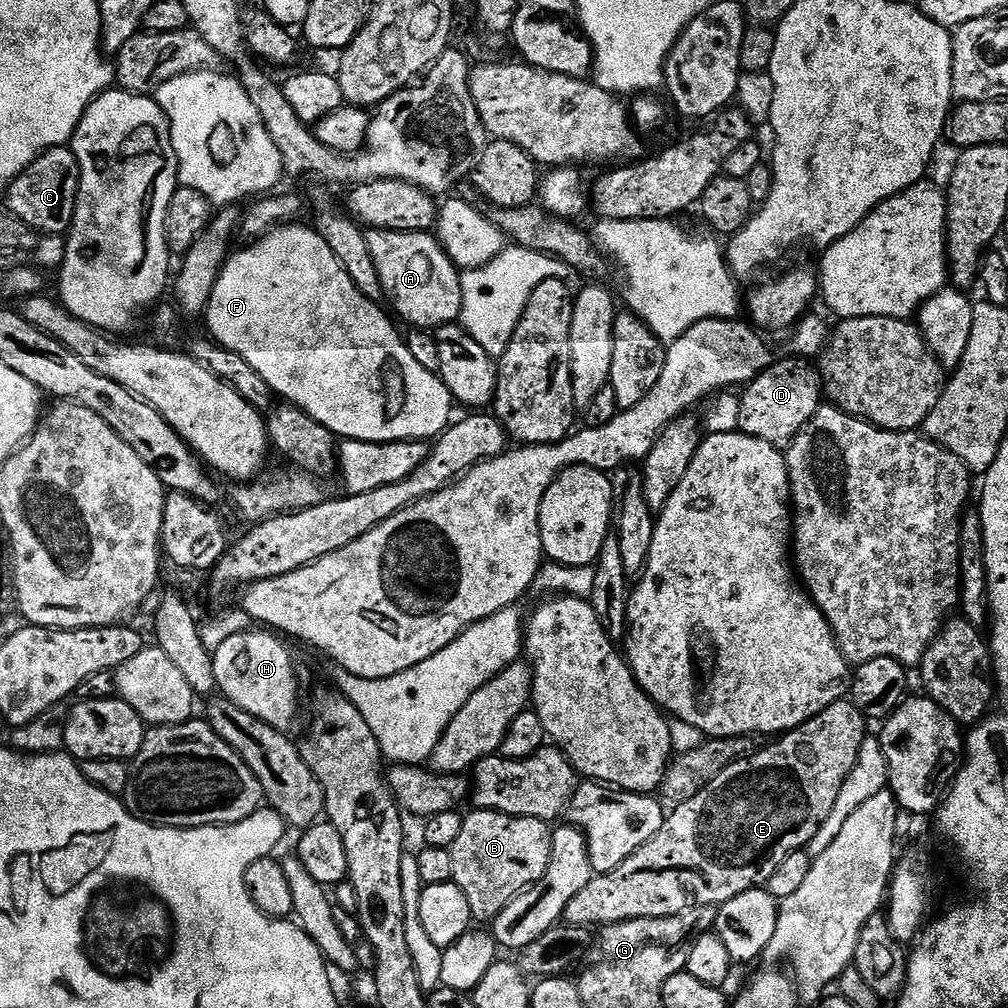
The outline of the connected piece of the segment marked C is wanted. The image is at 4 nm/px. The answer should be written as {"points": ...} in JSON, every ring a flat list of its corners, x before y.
{"points":[[71,147,52,148,42,153,27,170,16,176,6,193,6,207,37,233,59,236,72,227,79,189,80,163]]}

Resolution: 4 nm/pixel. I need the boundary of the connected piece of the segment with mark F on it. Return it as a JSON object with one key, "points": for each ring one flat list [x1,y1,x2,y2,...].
{"points":[[284,223,272,231,268,231,255,242,249,243,247,245,249,248,244,249,237,256,236,253,229,255,228,263,220,271,220,277,214,286,214,294,208,303,206,321,208,320,208,328,212,331,211,339,222,345,223,348,234,350,234,354,238,354,246,362,250,362,250,366,254,366,254,370,258,370,258,374,262,374,262,378,266,378,273,393,281,401,294,404,306,414,310,414,310,418,322,422,322,426,329,428,333,436,337,438,389,444,399,440,428,442,439,437,453,419,454,401,450,390,441,382,437,373,422,370,422,366,418,366,418,361,410,355,402,332,400,336,399,330,392,325,393,317,387,311,384,313,379,308,381,305,377,301,371,300,359,292,358,286,354,286,354,282,350,282,350,274,346,274,342,262,338,262,334,250,330,250,330,246,326,246,326,242,320,237,315,227,308,225,307,228,302,223]]}

